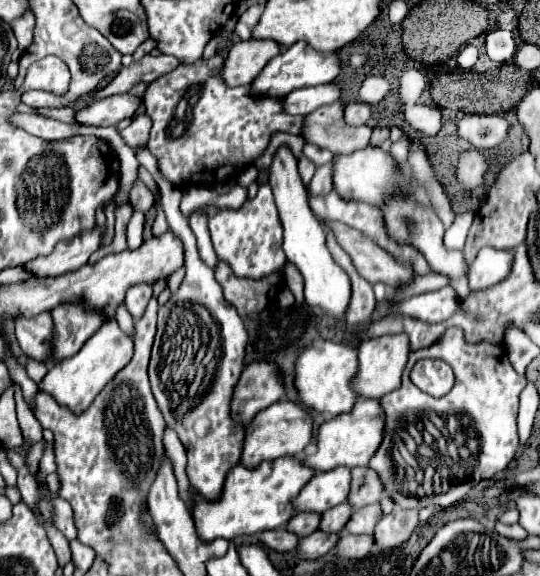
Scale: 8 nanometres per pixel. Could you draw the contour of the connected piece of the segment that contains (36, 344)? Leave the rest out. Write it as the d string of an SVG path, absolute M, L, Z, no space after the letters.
M50 313L44 315L36 315L32 319L16 319L16 339L20 349L24 351L24 355L34 357L38 361L48 359L48 351L52 351L52 317Z

